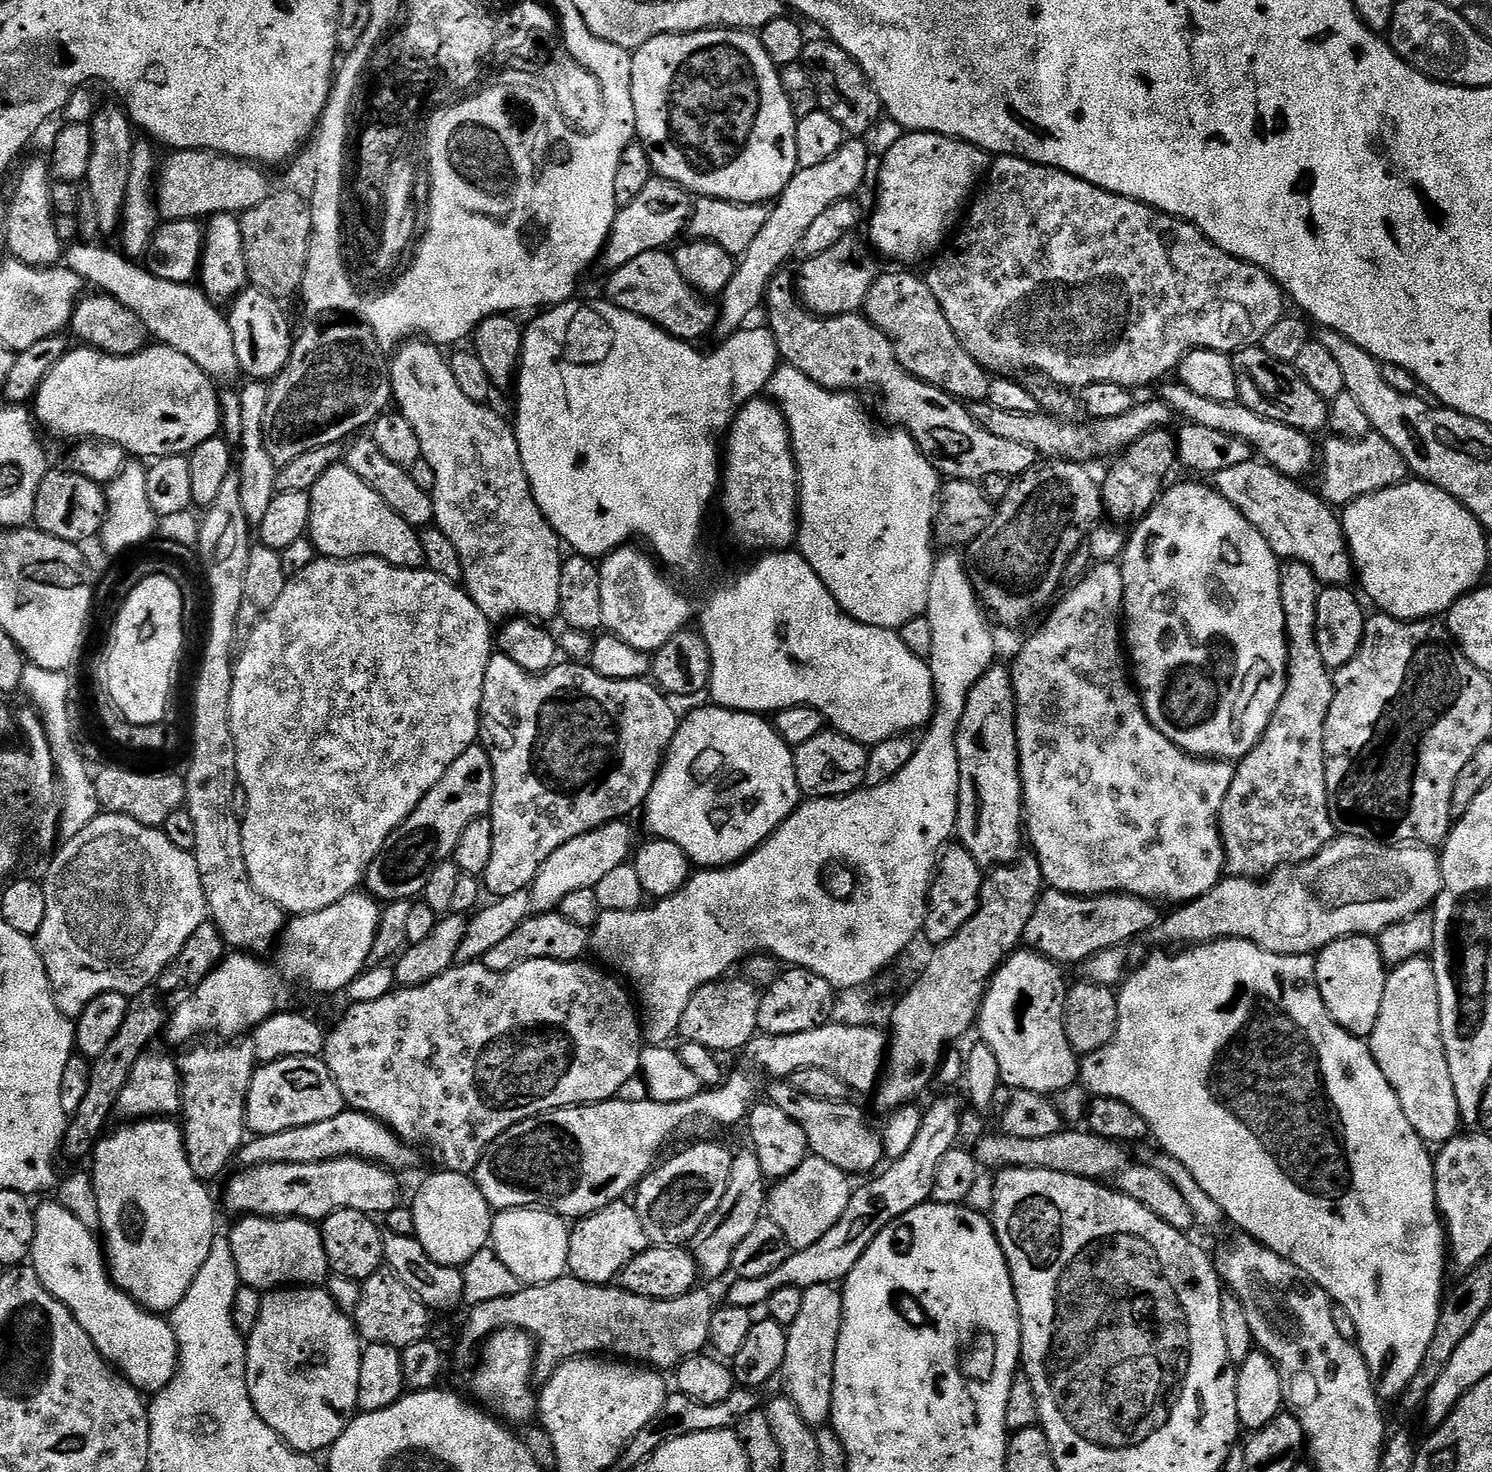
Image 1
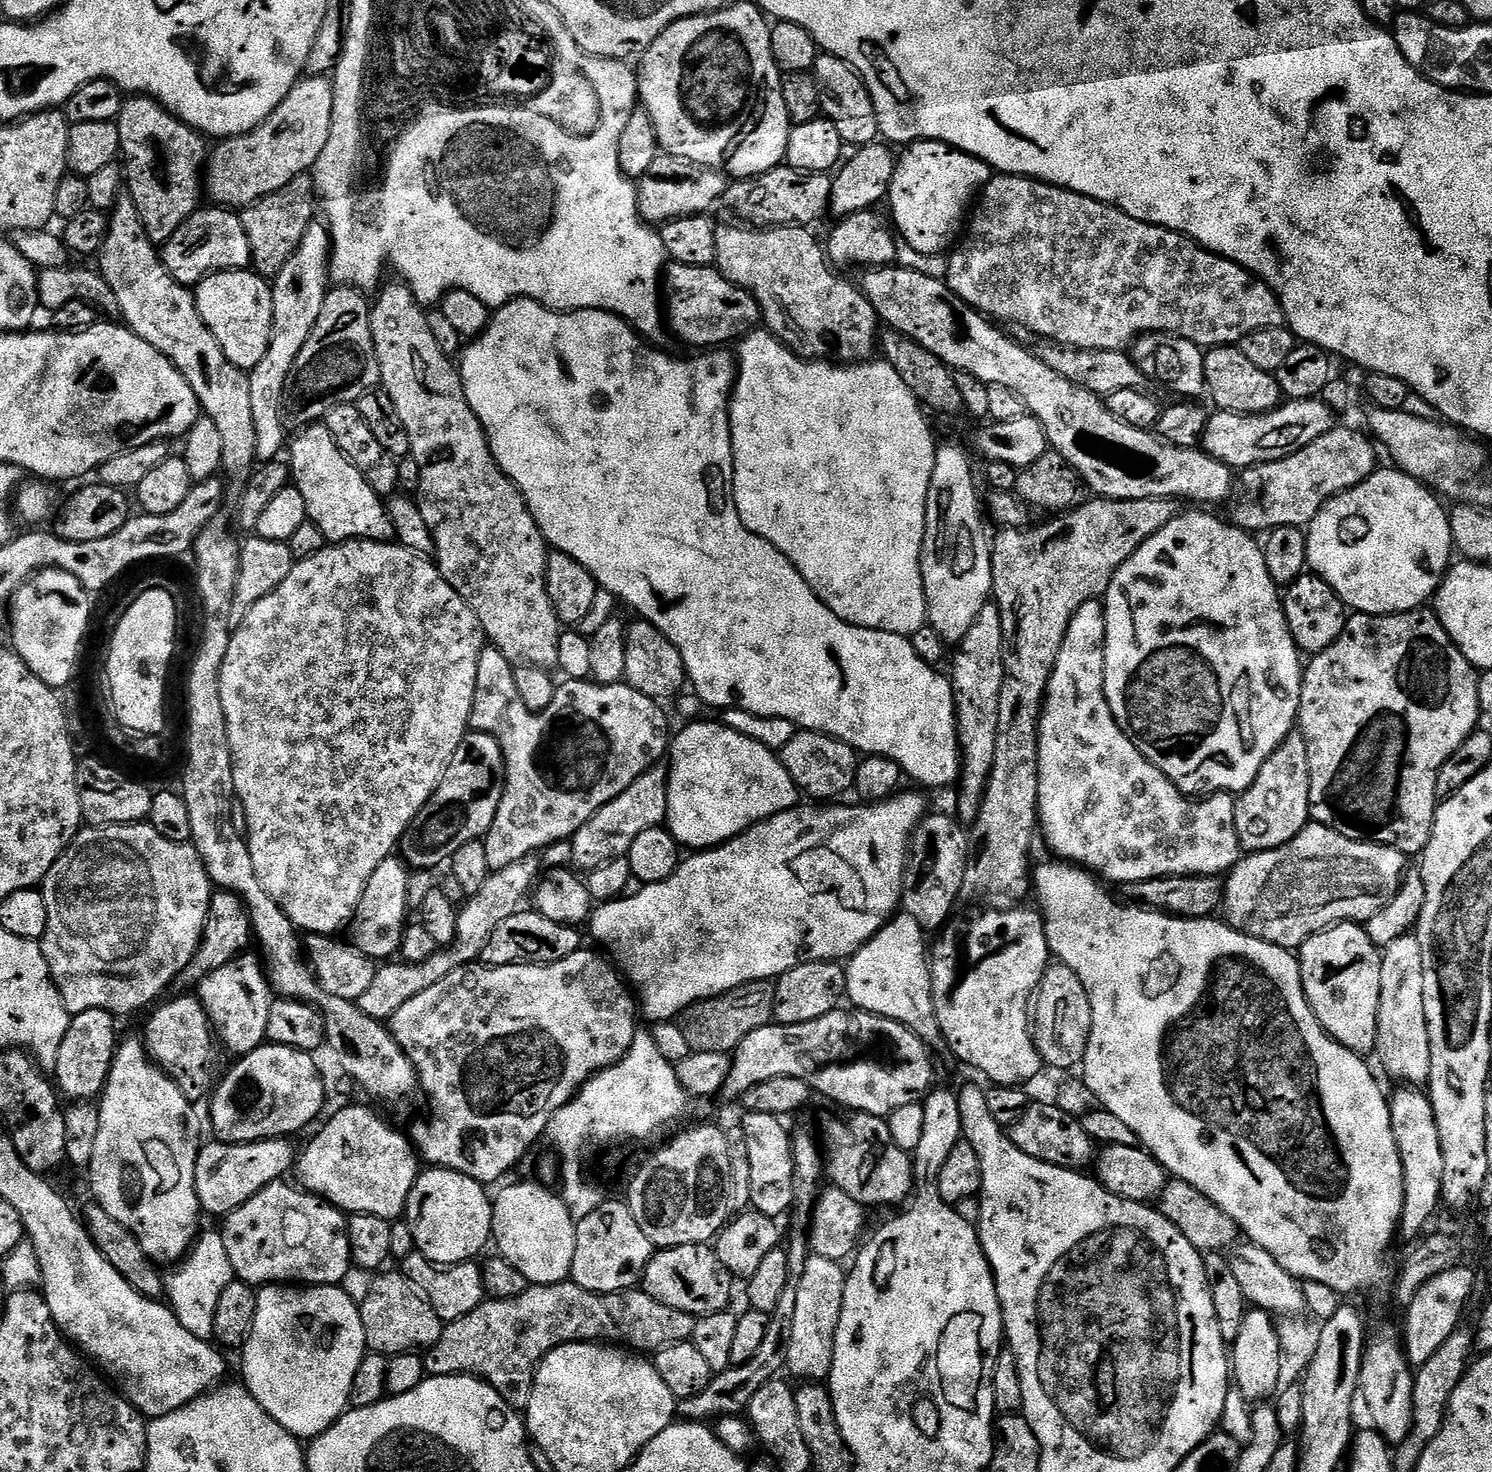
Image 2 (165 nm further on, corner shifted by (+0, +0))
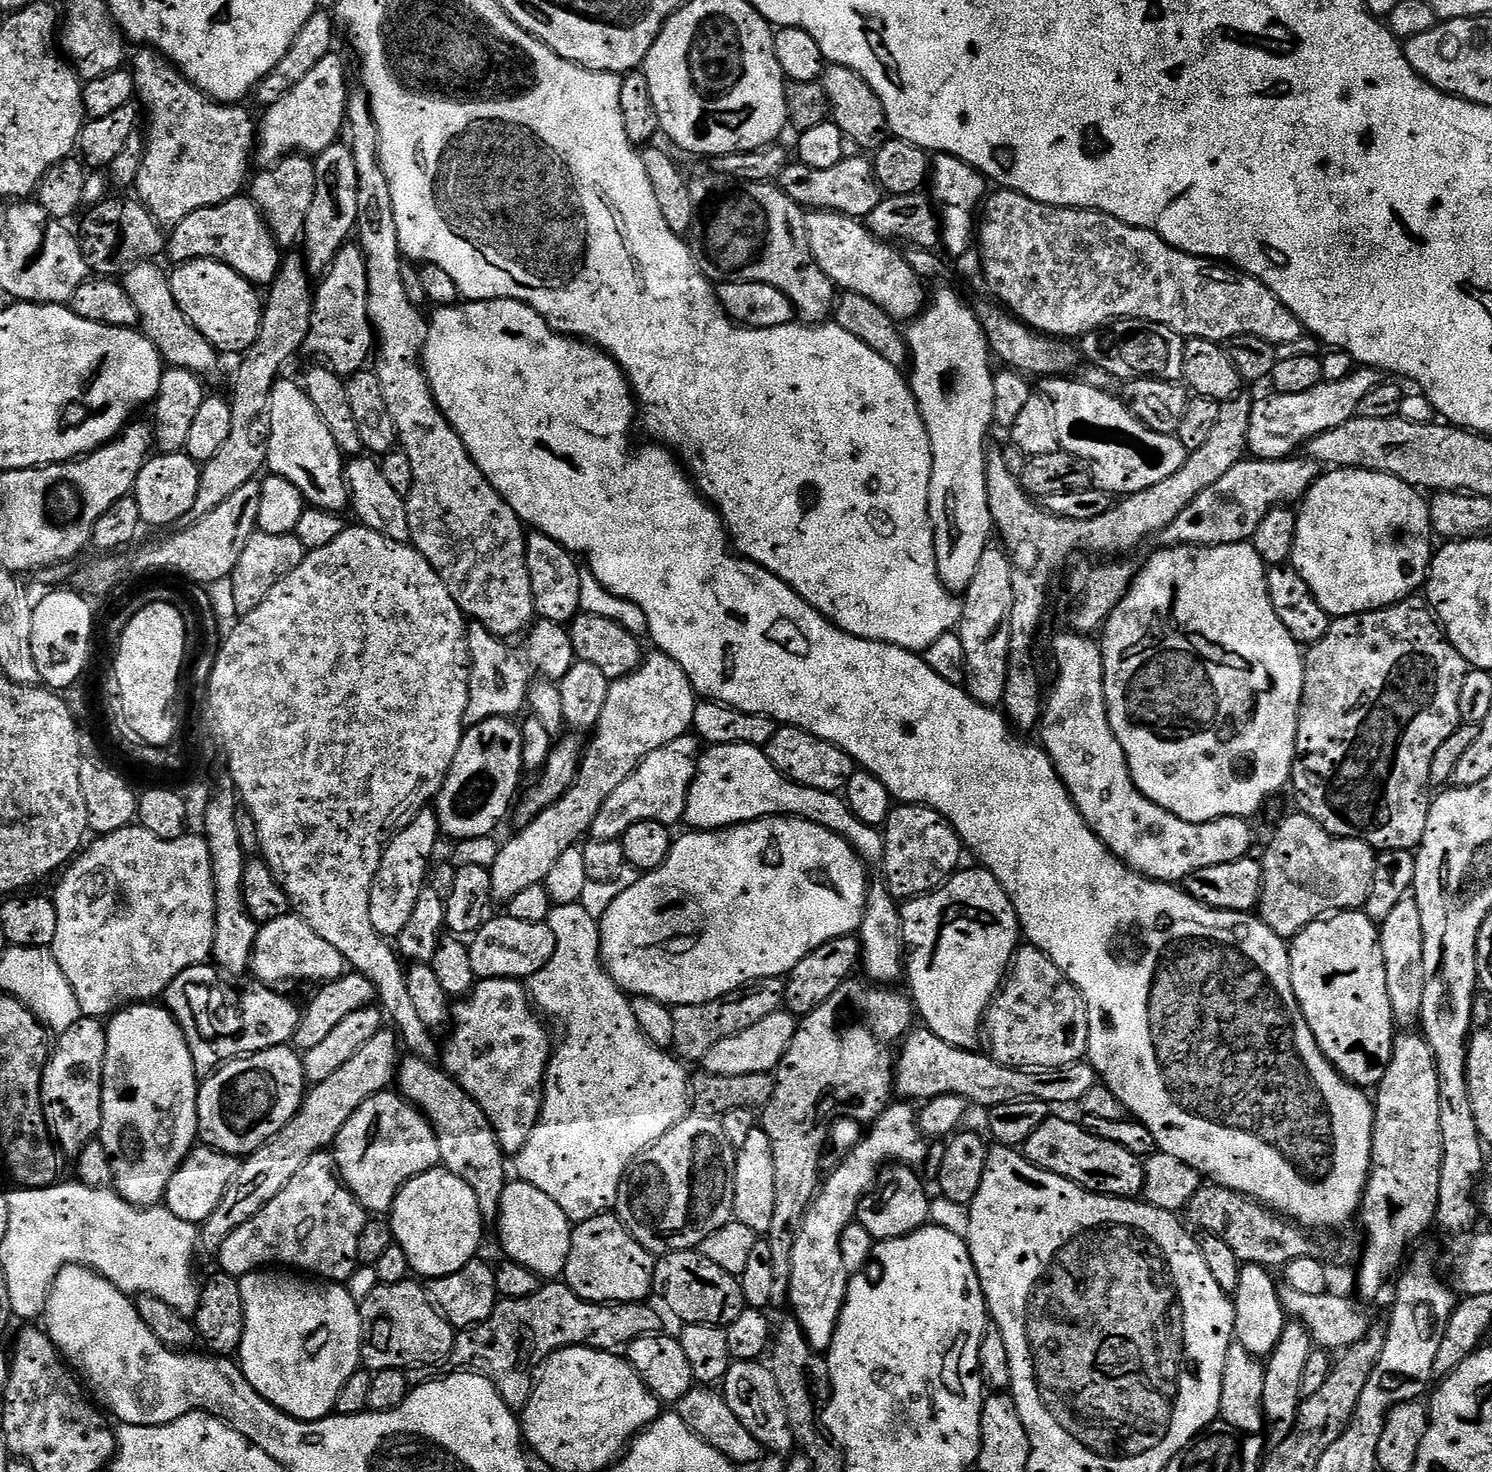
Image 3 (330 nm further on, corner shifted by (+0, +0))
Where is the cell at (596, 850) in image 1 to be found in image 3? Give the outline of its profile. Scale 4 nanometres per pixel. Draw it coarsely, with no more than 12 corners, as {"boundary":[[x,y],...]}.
{"boundary":[[674,738],[602,802],[593,840],[678,825],[702,744]]}

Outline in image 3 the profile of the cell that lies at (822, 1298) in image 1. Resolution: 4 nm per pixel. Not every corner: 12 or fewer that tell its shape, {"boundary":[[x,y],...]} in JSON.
{"boundary":[[892,1102],[821,1183],[796,1234],[787,1303],[827,1353],[848,1294],[840,1235],[881,1168],[920,1166],[911,1103]]}

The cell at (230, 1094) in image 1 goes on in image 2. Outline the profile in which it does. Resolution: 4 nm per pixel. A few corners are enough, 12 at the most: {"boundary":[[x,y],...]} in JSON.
{"boundary":[[259,955],[198,985],[215,1039],[233,1057],[268,1040],[274,999]]}

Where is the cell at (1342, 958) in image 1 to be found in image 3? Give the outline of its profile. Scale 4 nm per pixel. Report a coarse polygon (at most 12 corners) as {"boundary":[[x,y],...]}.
{"boundary":[[1363,910],[1291,937],[1292,989],[1322,1054],[1375,1089],[1394,1021]]}

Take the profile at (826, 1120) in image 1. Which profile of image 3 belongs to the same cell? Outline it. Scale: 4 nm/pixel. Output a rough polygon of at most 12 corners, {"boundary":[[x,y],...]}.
{"boundary":[[893,1162],[856,1206],[873,1241],[929,1223],[915,1167]]}

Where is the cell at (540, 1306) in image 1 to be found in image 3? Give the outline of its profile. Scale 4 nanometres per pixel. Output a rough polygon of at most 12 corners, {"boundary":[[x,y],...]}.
{"boundary":[[563,1282],[501,1299],[450,1360],[509,1408],[566,1347],[659,1333],[648,1302],[595,1304]]}

